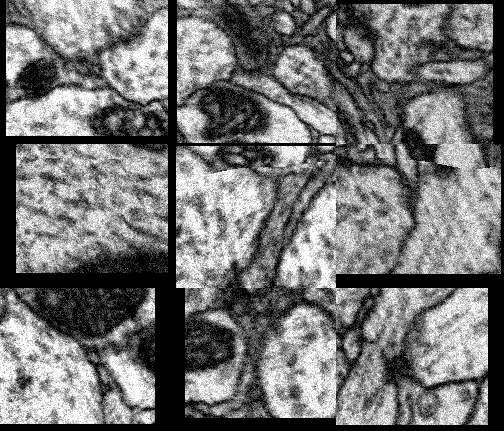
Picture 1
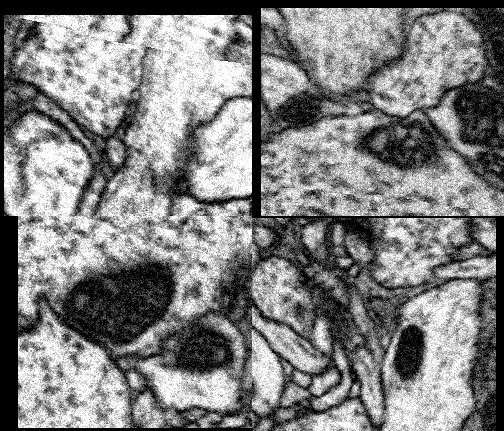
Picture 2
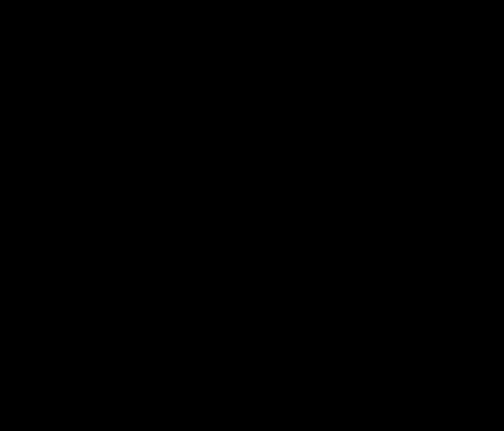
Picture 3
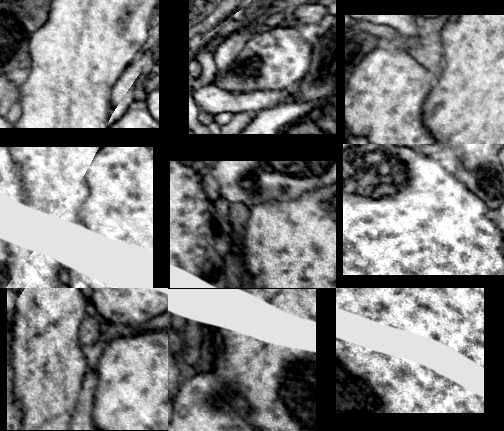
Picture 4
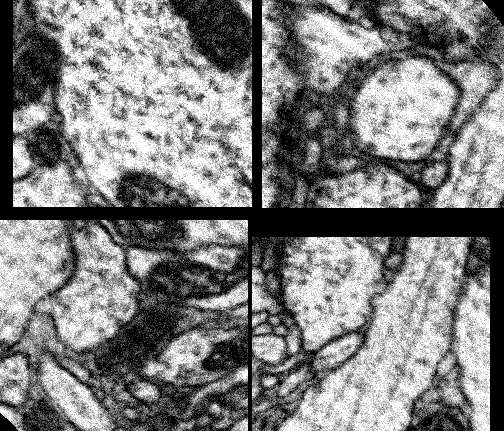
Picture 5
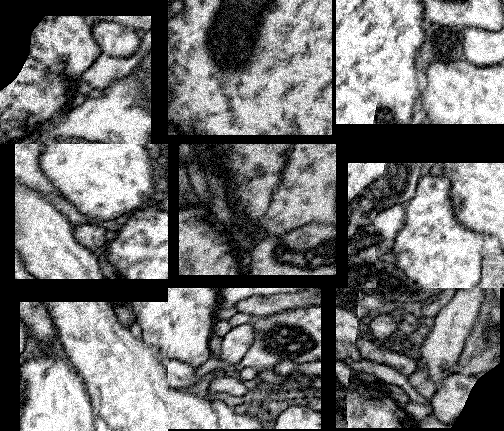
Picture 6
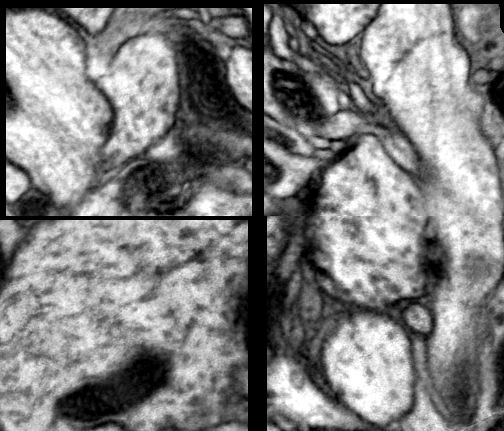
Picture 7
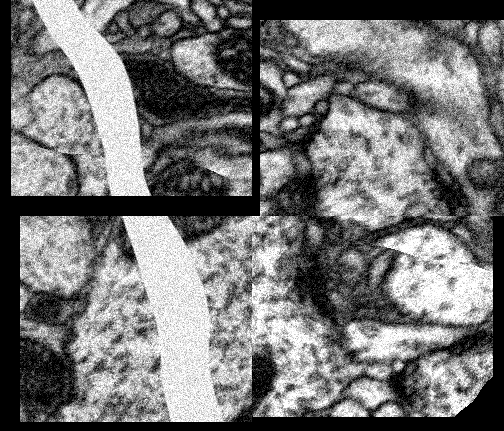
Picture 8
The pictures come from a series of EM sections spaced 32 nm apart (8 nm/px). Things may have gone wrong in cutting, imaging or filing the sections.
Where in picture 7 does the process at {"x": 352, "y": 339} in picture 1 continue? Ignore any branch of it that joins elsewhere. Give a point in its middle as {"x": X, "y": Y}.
{"x": 419, "y": 317}

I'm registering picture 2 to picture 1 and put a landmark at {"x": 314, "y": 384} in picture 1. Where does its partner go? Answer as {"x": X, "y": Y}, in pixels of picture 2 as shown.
{"x": 46, "y": 183}

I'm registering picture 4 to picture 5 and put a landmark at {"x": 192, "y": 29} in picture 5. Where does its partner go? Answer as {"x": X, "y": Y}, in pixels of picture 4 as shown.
{"x": 343, "y": 371}

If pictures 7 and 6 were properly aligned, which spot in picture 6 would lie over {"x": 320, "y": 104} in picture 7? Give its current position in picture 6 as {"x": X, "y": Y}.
{"x": 261, "y": 352}

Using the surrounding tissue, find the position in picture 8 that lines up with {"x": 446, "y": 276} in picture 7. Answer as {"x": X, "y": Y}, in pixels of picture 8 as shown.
{"x": 461, "y": 195}

